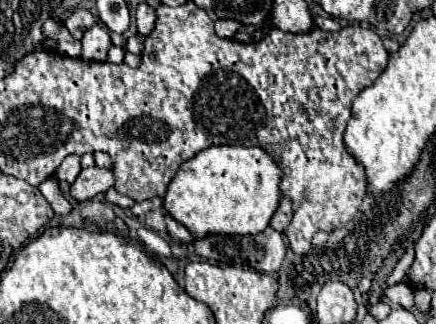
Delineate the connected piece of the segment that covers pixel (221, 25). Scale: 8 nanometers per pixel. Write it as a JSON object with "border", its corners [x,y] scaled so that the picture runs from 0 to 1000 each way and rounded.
{"border":[[[502,59],[493,65],[493,102],[502,114],[516,114],[516,120],[530,120],[557,77],[544,71],[544,65],[530,65],[530,59]]]}

